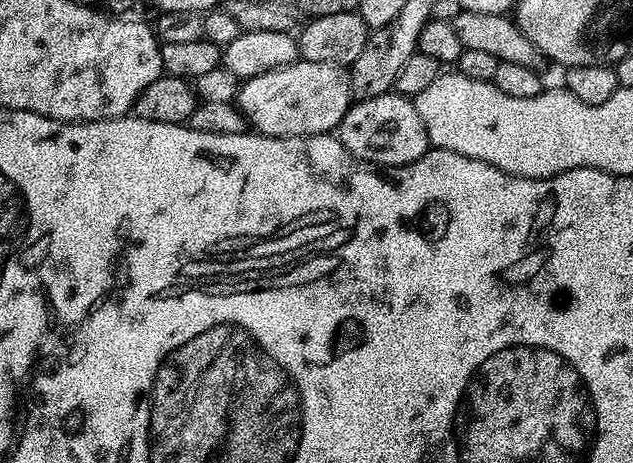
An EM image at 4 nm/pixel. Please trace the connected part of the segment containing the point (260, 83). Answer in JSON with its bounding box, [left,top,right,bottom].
[236,59,352,137]

